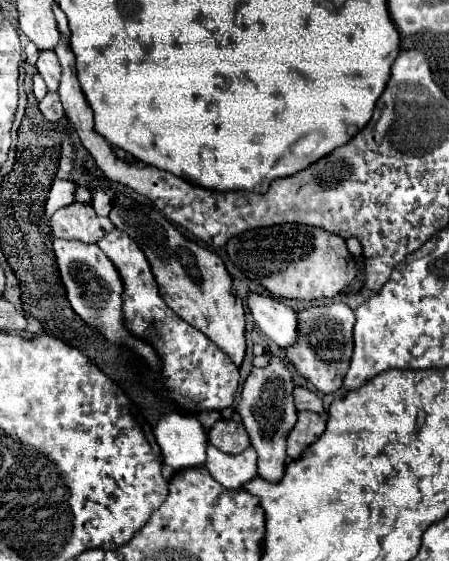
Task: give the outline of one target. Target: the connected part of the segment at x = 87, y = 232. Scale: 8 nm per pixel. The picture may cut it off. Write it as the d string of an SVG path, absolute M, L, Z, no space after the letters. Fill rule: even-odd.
M75 202L51 216L51 230L55 238L97 242L115 226L109 218L101 218L89 204Z

